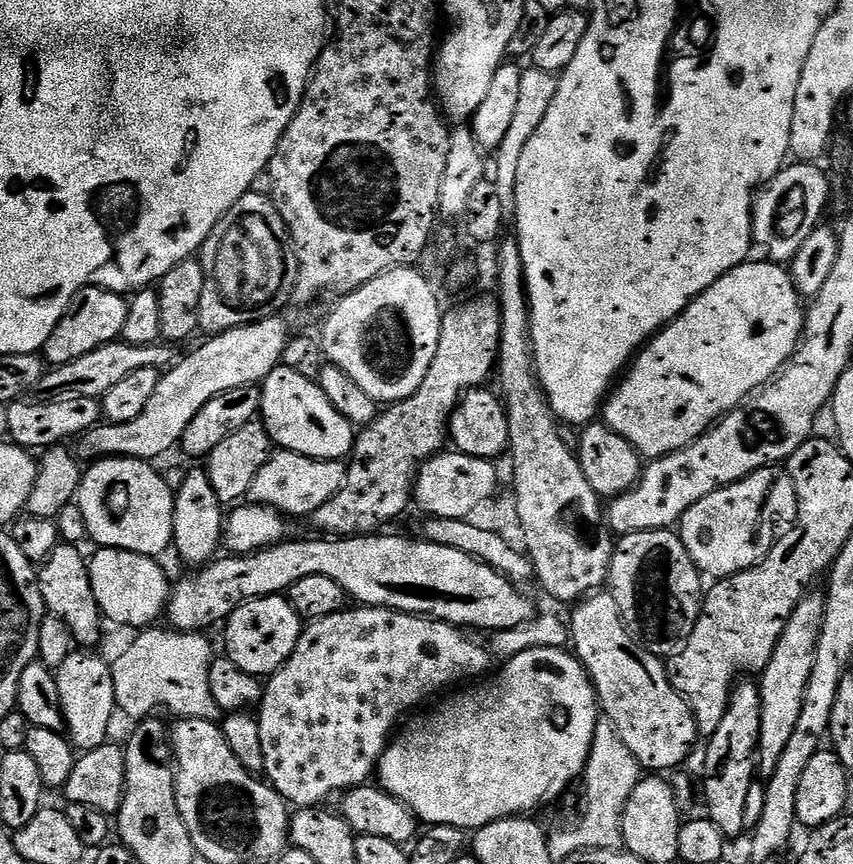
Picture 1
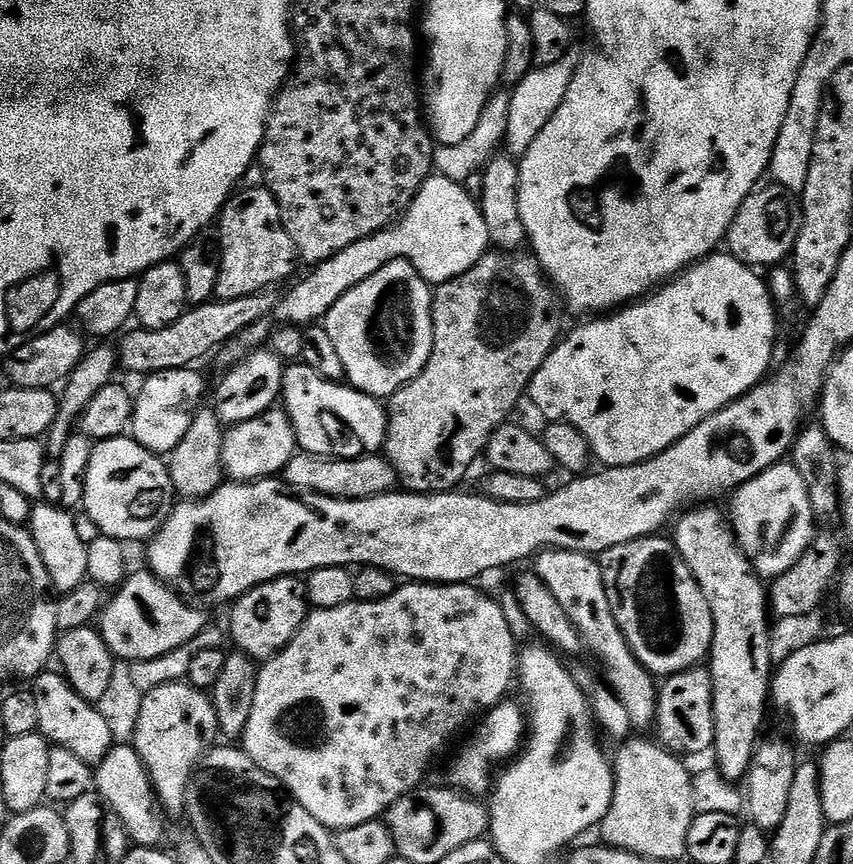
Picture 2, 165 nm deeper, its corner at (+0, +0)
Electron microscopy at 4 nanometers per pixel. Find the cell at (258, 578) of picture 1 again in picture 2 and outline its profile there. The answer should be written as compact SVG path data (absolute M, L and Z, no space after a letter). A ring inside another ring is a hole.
M150 570L136 572L105 603L98 617L98 631L113 657L120 662L135 662L162 658L172 651L187 649L196 642L210 618L203 607L179 596L173 588Z

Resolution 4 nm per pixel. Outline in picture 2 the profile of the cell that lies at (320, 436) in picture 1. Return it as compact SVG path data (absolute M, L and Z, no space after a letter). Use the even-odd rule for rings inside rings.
M292 362L285 367L282 407L294 426L301 453L353 460L383 449L388 429L385 405L377 397L367 396L347 383L322 378L318 370L310 370L303 362Z

